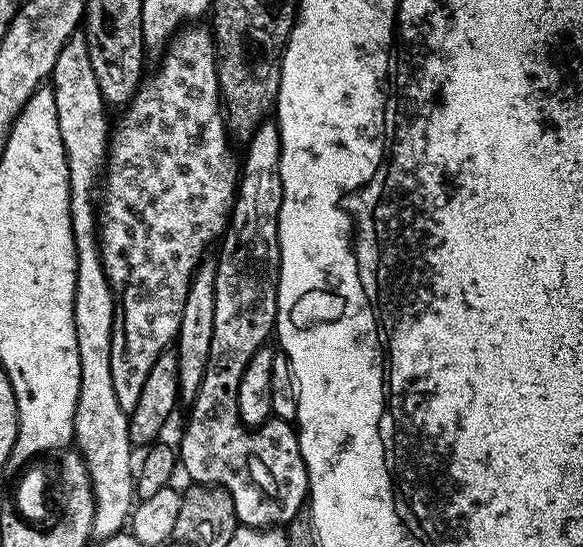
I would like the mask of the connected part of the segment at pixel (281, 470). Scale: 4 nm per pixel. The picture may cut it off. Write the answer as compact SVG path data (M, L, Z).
M266 120L254 132L254 136L246 144L248 150L242 154L242 165L238 170L238 185L236 187L236 200L232 204L232 217L228 219L228 228L222 235L222 241L219 243L220 254L216 258L216 279L214 280L214 337L210 340L210 356L206 360L206 372L202 376L200 391L195 400L190 403L192 410L188 414L188 423L184 426L184 435L180 438L178 445L178 462L186 473L192 477L193 483L202 486L221 486L234 500L234 512L236 521L242 526L256 526L260 530L269 528L284 528L291 522L294 515L301 513L305 509L306 499L310 494L308 485L308 469L304 463L304 457L300 451L300 436L297 427L291 422L283 422L275 416L268 419L267 422L255 428L249 428L240 420L238 412L238 384L242 380L242 372L246 372L246 364L258 352L260 346L265 345L274 334L276 324L276 297L278 296L278 284L280 283L280 209L284 203L284 193L282 192L282 176L280 175L280 125L274 120Z

